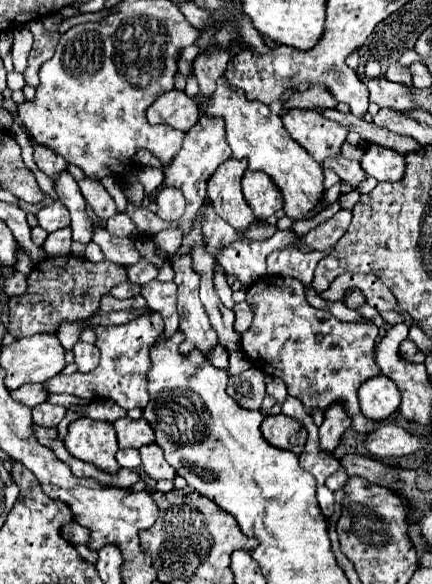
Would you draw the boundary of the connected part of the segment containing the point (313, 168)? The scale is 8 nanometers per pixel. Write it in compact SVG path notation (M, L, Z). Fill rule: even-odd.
M223 77L221 81L217 81L217 93L213 93L213 101L201 101L201 107L205 109L207 117L215 115L225 119L227 143L233 151L233 157L247 159L249 171L263 171L271 177L273 185L283 195L283 209L287 217L311 219L323 209L323 169L309 157L309 153L305 153L305 149L301 149L289 137L277 113L273 113L267 105L261 105L259 101L245 101L241 93L229 93L229 89L225 89Z

